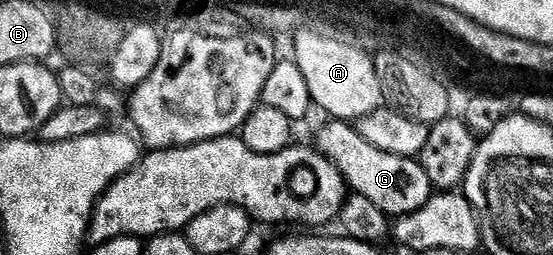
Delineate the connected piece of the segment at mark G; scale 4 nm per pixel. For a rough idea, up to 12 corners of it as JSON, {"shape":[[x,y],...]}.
{"shape":[[328,119],[315,148],[392,219],[433,197],[416,157]]}

